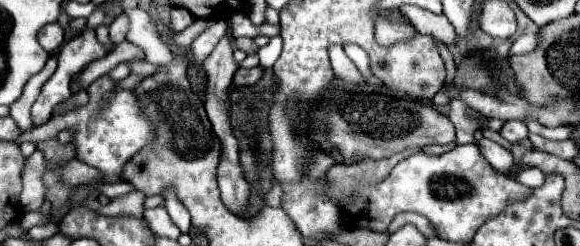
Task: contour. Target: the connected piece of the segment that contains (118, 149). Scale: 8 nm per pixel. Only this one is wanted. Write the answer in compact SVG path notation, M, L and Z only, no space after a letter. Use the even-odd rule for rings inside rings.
M110 77L96 79L88 87L88 95L90 95L88 105L84 105L72 113L66 113L62 117L52 117L48 123L34 127L32 131L26 133L28 141L38 143L42 139L48 139L50 135L58 135L62 129L74 129L72 145L76 145L78 159L86 161L90 167L96 167L104 175L106 183L118 183L122 179L126 161L136 151L146 147L146 143L150 143L150 139L154 139L154 129L150 127L150 121L146 119L146 115L142 115L142 109L138 107L134 91L118 91L118 89L114 89L114 85L116 85L116 81L112 81ZM106 95L110 95L110 101L104 109L100 109Z

